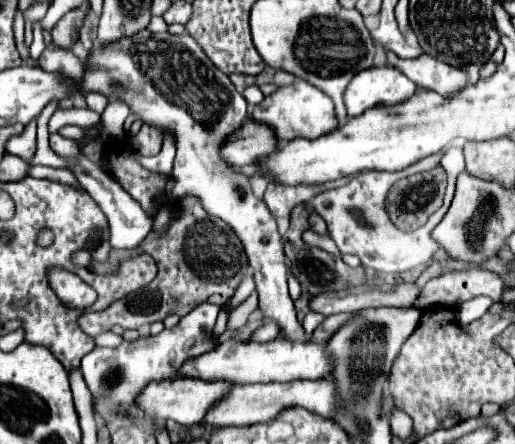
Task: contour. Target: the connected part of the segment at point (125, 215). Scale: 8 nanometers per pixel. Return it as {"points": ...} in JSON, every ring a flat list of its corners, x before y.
{"points":[[59,133,50,134,49,143,52,150,58,155,67,158,70,161,68,170,76,176,76,180,80,182,80,186,96,200,96,204,102,208,102,212,106,214,108,222,110,222,110,248,118,248,118,250,134,250,140,246,140,242,148,236,148,232,152,230,152,218,142,212,142,208,132,200,132,196,120,188,120,184,108,176,100,164,88,160,80,146,72,139,67,139]]}

